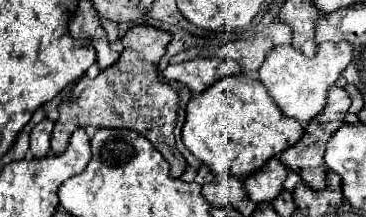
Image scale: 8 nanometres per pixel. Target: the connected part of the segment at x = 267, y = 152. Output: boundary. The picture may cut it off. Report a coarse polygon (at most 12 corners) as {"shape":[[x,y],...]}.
{"shape":[[223,77],[187,105],[183,143],[241,179],[295,145],[259,79]]}

